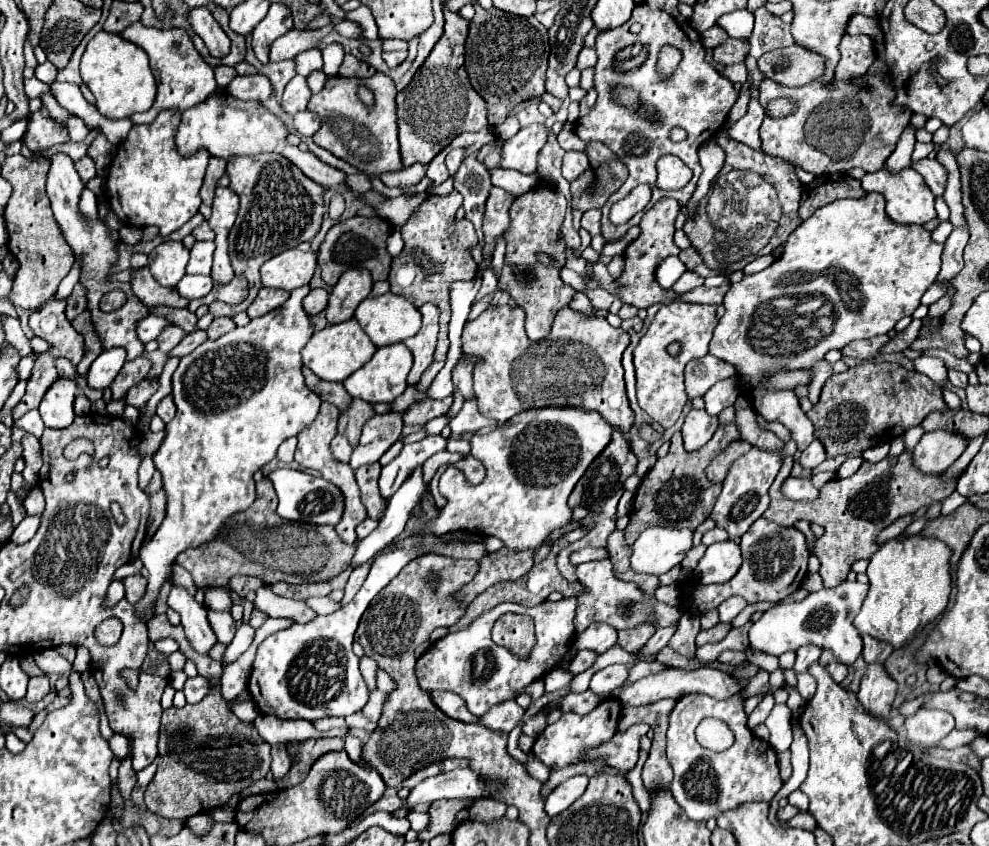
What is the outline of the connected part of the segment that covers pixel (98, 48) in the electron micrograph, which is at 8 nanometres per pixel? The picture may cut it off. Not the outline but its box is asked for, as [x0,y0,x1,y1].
[80,31,156,119]

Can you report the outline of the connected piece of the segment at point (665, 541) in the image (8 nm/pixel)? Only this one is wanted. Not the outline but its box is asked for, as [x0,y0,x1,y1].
[632,527,690,575]

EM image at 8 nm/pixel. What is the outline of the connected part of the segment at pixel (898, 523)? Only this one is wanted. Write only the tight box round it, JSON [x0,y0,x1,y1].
[876,515,912,543]

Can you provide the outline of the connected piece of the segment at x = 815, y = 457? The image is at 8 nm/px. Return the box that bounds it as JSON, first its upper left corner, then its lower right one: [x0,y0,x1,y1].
[800,439,826,469]

